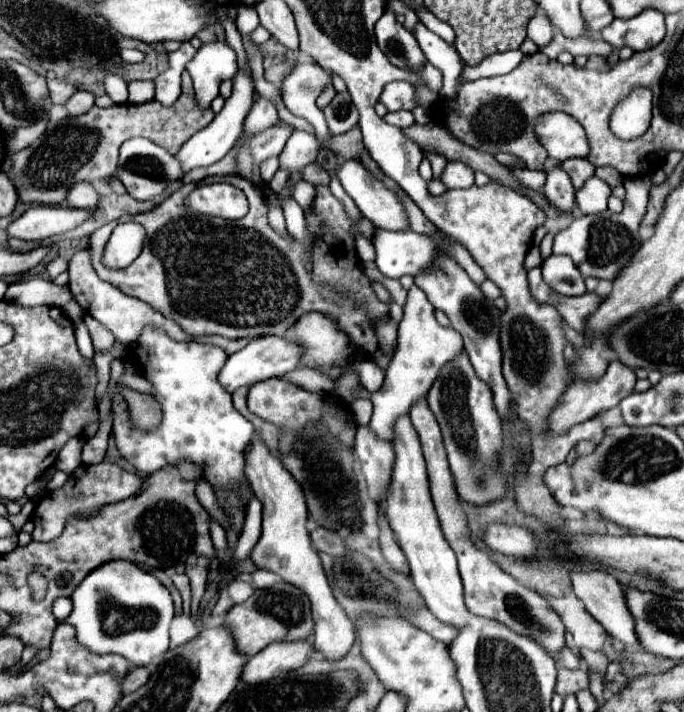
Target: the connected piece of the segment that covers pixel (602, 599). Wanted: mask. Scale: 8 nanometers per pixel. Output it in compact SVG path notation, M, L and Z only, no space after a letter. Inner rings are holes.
M587 571L587 573L571 573L573 591L583 601L585 609L605 627L611 637L621 641L629 649L639 649L637 635L633 633L633 617L629 617L629 609L625 609L625 593L619 581L607 571Z

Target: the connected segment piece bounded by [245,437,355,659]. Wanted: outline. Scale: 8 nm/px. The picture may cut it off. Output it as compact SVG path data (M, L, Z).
M253 439L253 447L245 457L245 475L251 481L255 497L263 503L263 533L257 545L251 551L251 561L259 569L269 569L283 577L287 583L303 589L303 593L311 601L313 621L315 621L315 649L323 653L327 659L341 659L351 649L355 641L355 627L351 619L345 615L343 607L331 593L327 575L323 571L321 559L317 551L311 547L311 539L307 533L307 505L297 481L293 475L281 465L277 457L273 457L263 441Z

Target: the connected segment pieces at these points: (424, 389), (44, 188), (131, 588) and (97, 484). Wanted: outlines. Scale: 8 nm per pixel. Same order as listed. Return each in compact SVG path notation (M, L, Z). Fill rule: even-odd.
M413 285L409 289L403 311L405 311L405 315L399 325L397 349L395 349L393 361L385 373L383 387L373 395L365 393L365 389L357 395L357 399L369 397L373 401L373 417L371 417L369 427L375 431L375 435L379 439L389 441L389 443L395 439L397 419L403 415L409 415L411 405L429 393L429 389L431 389L433 381L437 379L437 375L441 373L441 369L449 361L453 361L463 349L461 335L455 329L445 329L437 323L437 319L433 315L433 305L429 305L429 299L425 297L425 293L421 293L421 289L417 285Z
M183 71L181 79L181 97L171 107L165 107L159 101L149 101L143 105L125 103L113 105L109 109L93 107L87 115L81 115L81 127L75 121L51 123L31 147L11 155L13 171L17 173L19 181L25 181L29 171L29 185L23 185L19 191L21 201L57 205L65 201L65 193L73 183L113 175L117 167L119 147L131 137L145 137L175 155L185 141L189 141L215 117L211 109L197 109L197 103L193 101L193 83L187 71Z
M109 561L91 571L71 595L73 611L67 617L77 629L81 645L93 653L117 653L131 665L145 667L169 649L169 625L173 619L171 593L157 577L131 561ZM113 585L119 587L113 593Z
M103 461L103 463L97 463L97 465L85 465L85 467L79 465L69 475L65 485L57 487L53 491L47 491L39 499L39 503L33 511L33 519L31 519L35 524L31 534L32 539L39 542L52 541L61 535L65 523L71 515L89 513L89 509L99 509L101 505L123 501L125 497L131 497L133 493L137 493L141 489L141 483L143 483L143 477L125 471L115 463Z

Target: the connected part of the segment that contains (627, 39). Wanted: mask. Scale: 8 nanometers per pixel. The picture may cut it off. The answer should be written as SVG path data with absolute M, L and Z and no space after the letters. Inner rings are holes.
M645 9L645 13L631 19L615 19L601 31L601 37L615 49L631 47L637 53L653 49L665 37L665 15Z

